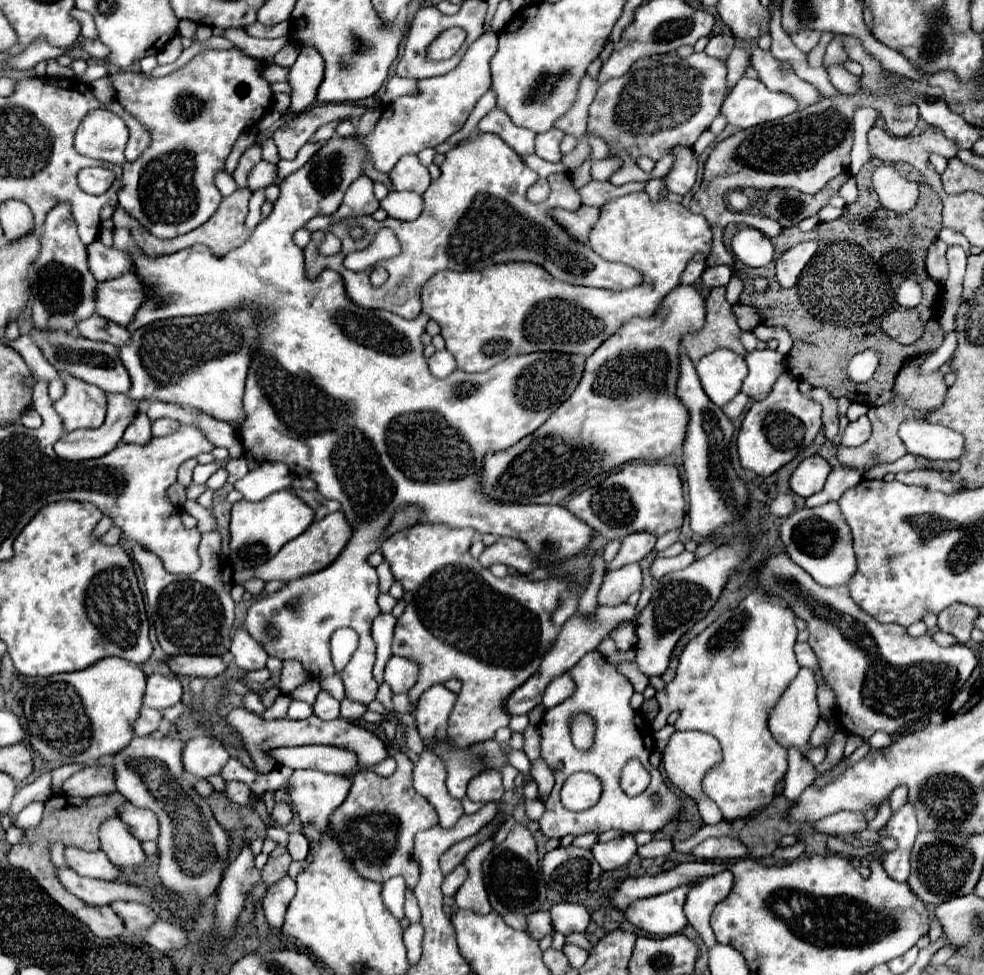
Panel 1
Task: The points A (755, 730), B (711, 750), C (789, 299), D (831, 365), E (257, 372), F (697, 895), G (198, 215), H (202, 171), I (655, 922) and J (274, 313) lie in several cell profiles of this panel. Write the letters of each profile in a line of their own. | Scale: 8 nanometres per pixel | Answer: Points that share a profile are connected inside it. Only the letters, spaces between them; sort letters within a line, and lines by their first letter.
A
B
C D
E J
F
G H
I

